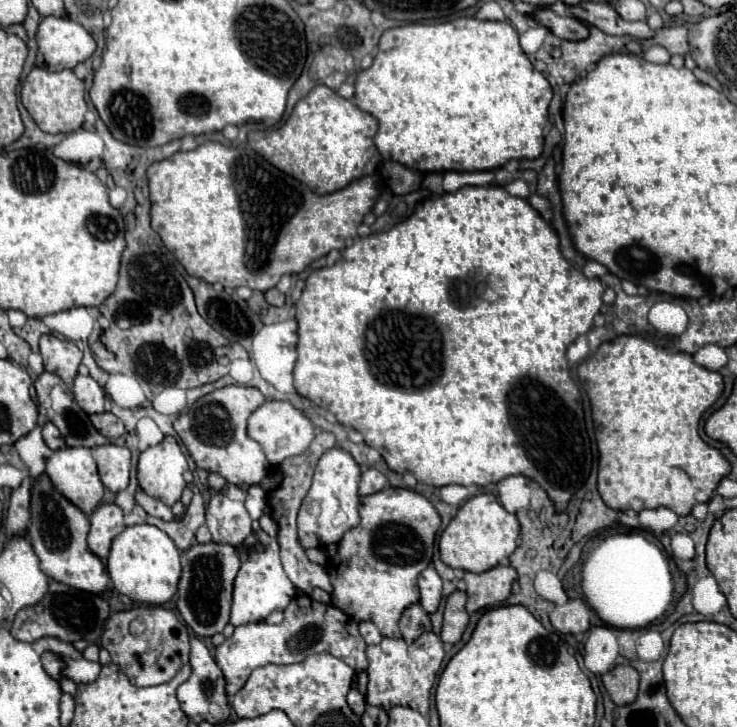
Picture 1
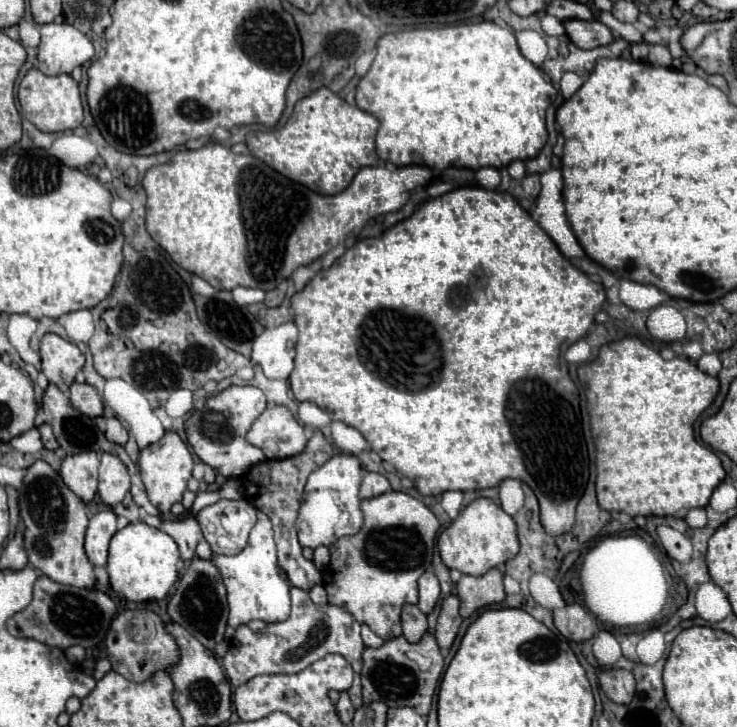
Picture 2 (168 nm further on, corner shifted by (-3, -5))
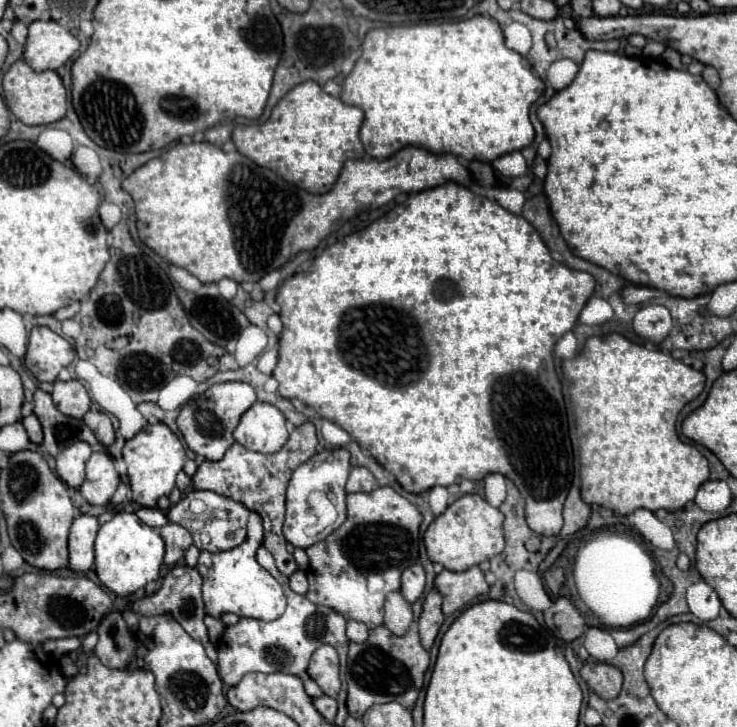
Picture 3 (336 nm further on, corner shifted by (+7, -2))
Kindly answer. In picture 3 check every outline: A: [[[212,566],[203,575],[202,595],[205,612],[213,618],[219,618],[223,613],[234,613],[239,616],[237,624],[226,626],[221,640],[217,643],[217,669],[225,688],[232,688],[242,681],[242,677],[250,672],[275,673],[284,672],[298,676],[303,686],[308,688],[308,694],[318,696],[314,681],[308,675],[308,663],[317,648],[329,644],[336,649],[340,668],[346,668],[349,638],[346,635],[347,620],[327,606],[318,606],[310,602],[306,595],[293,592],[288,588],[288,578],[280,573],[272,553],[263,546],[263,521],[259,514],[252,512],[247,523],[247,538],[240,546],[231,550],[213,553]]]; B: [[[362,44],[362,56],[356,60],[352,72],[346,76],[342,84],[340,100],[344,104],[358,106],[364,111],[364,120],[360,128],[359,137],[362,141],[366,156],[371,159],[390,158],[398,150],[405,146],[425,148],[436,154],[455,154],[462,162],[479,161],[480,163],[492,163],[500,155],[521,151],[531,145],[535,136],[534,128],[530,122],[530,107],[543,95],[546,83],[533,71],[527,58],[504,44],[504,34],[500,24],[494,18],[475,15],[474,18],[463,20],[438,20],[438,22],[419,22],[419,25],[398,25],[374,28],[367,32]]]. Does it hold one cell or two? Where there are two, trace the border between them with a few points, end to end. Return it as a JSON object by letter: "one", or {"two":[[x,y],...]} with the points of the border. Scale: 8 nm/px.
{"A":{"two":[[262,546],[255,551],[255,559],[283,587],[285,610],[270,620],[239,617]]},"B":"one"}

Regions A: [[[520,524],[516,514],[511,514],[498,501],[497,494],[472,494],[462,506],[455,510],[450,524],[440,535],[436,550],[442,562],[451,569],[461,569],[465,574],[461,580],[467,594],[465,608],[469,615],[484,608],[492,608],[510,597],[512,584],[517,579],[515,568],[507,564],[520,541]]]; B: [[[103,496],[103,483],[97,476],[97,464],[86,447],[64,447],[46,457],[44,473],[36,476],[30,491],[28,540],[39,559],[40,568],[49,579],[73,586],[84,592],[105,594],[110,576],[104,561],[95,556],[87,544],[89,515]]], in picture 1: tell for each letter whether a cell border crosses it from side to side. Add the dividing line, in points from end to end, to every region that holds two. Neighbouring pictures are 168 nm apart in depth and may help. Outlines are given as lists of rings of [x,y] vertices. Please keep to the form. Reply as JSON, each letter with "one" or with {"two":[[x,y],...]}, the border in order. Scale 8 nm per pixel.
{"A":{"two":[[504,563],[480,572],[465,571]]},"B":{"two":[[44,473],[49,476],[49,479],[59,491],[88,516]]}}

